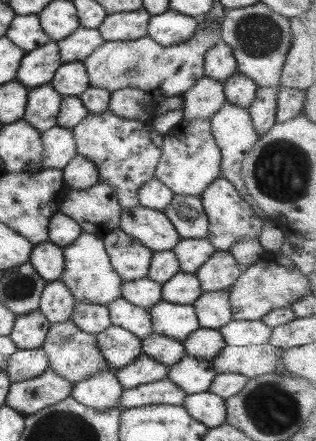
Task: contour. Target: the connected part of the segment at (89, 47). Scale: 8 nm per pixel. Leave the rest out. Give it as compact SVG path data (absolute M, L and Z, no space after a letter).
M77 27L68 37L55 42L62 63L82 62L104 42L96 30Z

